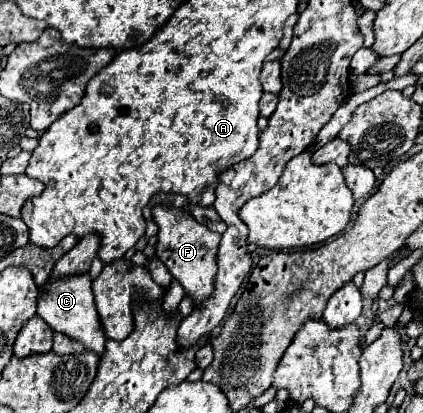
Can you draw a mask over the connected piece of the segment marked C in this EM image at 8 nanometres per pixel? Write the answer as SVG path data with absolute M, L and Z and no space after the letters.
M87 273L83 275L67 275L67 277L51 277L43 287L39 287L39 299L37 299L37 315L45 319L45 323L63 335L69 335L77 341L81 341L89 351L95 351L101 355L105 351L105 335L101 331L99 315L93 301L91 291L91 279Z

